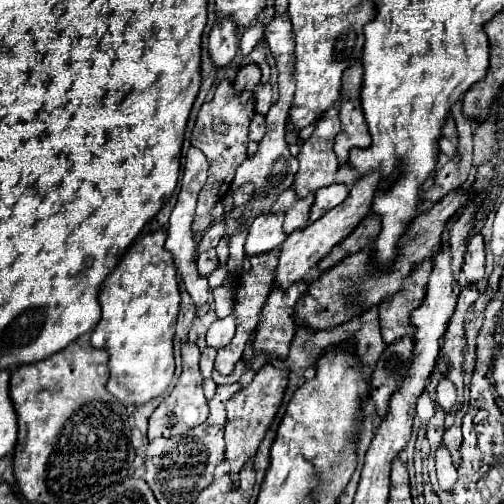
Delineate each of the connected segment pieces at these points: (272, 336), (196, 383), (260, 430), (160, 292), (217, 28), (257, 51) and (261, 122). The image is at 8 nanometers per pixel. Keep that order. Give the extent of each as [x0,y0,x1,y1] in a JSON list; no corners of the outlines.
[[253,282,307,358],[147,344,209,440],[225,364,289,486],[91,230,181,406],[209,18,237,68],[240,35,270,82],[249,114,265,142]]

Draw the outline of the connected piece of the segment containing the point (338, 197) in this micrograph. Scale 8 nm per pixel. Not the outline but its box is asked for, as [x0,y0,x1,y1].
[309,184,349,222]

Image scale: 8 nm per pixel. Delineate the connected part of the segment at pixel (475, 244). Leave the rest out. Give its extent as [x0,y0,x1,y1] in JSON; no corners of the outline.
[463,232,485,284]

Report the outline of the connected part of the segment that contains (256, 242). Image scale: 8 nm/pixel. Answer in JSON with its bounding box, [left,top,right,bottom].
[245,212,287,256]

